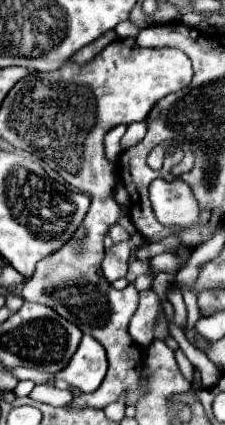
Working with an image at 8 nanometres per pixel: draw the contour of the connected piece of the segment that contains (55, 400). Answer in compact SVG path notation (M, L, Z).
M37 384L31 390L29 398L51 404L51 406L67 406L73 400L73 392L71 390L59 390L59 388L49 386L49 384Z

